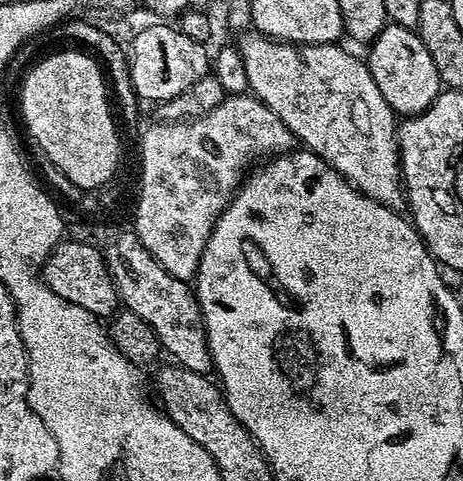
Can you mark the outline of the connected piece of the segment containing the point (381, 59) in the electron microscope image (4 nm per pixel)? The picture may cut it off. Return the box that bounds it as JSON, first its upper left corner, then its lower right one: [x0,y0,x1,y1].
[368,23,444,118]

